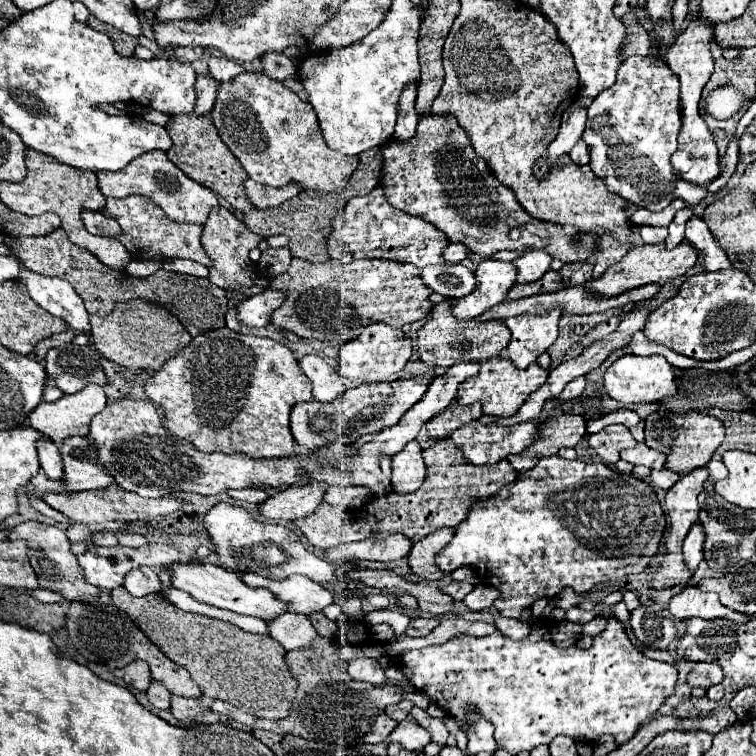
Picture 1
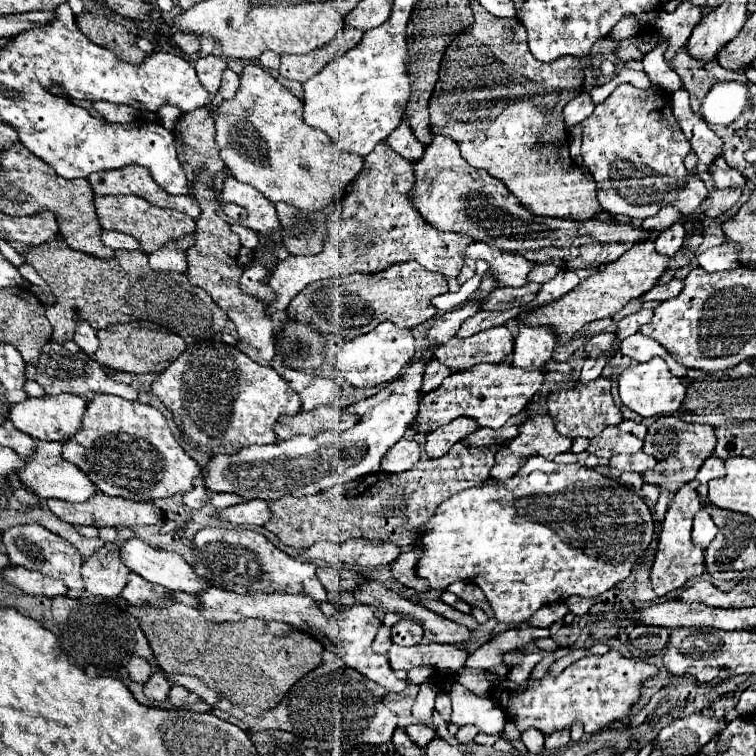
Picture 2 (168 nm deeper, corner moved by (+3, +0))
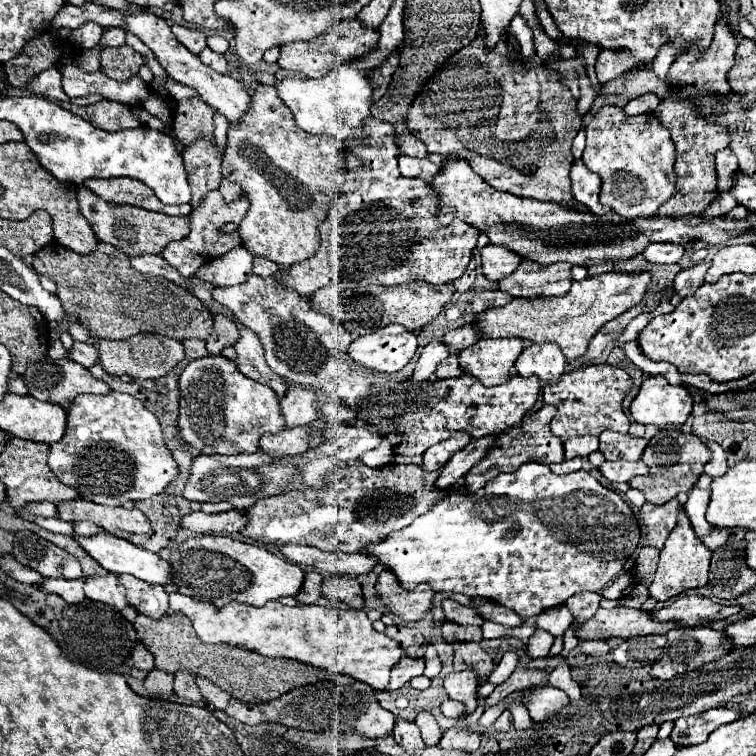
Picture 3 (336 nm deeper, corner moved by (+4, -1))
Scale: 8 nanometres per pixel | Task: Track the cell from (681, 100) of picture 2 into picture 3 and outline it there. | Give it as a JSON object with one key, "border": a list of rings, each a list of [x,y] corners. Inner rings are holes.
{"border":[[[730,148],[716,152],[716,174],[718,174],[718,192],[724,194],[732,188],[732,174],[736,174],[738,162]]]}

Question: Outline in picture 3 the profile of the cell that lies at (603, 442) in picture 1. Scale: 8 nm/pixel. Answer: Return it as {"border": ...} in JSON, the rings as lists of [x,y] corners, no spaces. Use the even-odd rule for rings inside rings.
{"border":[[[602,432],[600,434],[600,452],[606,460],[638,460],[646,448],[646,438],[634,438],[630,434]]]}

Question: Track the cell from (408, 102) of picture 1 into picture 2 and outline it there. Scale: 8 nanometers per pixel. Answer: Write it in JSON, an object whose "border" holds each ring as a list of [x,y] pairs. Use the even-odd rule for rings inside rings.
{"border":[[[403,119],[401,125],[387,137],[387,143],[395,153],[399,153],[403,159],[407,159],[411,163],[417,163],[425,151],[425,147],[413,137],[413,131],[409,129],[407,119]]]}

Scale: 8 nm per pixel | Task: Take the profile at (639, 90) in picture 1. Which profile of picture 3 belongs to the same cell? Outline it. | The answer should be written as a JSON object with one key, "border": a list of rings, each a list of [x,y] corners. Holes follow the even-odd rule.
{"border":[[[608,104],[592,116],[592,120],[584,126],[584,132],[586,148],[582,160],[588,170],[602,178],[602,206],[610,206],[622,218],[652,216],[662,202],[668,200],[668,196],[676,194],[676,146],[672,144],[668,130],[652,112],[628,116],[622,106]]]}

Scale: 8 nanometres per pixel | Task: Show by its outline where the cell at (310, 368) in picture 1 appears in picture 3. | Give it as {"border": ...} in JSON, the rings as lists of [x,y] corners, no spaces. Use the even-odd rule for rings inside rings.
{"border":[[[290,384],[284,398],[280,398],[286,428],[312,424],[318,418],[318,394],[300,384]]]}

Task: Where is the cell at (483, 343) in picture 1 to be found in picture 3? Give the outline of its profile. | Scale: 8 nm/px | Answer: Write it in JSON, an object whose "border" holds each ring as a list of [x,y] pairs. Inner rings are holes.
{"border":[[[480,338],[476,344],[458,352],[458,362],[466,374],[476,376],[484,386],[496,386],[500,382],[506,382],[506,378],[512,372],[510,368],[514,366],[522,348],[524,346],[520,338]]]}

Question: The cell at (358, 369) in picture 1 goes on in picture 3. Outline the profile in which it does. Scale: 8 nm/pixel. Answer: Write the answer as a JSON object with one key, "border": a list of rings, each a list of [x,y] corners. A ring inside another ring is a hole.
{"border":[[[388,324],[368,336],[356,338],[348,348],[348,356],[368,370],[394,374],[412,360],[416,348],[416,336],[410,330],[400,324]]]}

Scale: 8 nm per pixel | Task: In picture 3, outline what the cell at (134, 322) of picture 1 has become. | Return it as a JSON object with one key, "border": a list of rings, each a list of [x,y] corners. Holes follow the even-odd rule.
{"border":[[[136,334],[126,340],[100,340],[100,348],[98,348],[98,360],[102,368],[114,376],[156,380],[166,376],[170,370],[174,370],[182,358],[184,358],[182,342],[158,334]]]}

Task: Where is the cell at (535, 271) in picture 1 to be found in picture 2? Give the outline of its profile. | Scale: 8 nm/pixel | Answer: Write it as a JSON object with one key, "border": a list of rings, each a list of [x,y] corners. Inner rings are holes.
{"border":[[[471,243],[465,249],[465,257],[487,261],[493,277],[497,277],[497,281],[505,287],[525,285],[529,271],[535,267],[535,263],[527,261],[525,257],[521,257],[517,253],[505,253],[501,249],[493,249],[491,245],[485,245],[485,243]]]}

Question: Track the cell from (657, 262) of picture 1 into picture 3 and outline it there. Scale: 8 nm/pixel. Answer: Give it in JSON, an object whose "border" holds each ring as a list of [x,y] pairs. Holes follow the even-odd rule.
{"border":[[[606,272],[600,276],[590,276],[582,282],[572,282],[572,288],[564,296],[554,298],[516,298],[506,306],[486,310],[476,316],[480,322],[480,334],[490,338],[528,338],[532,342],[556,342],[568,360],[582,356],[590,338],[600,330],[602,324],[620,316],[628,308],[640,304],[646,288],[650,284],[648,272]]]}

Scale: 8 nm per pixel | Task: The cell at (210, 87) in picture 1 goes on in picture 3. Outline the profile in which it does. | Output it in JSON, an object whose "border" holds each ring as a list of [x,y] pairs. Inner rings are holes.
{"border":[[[204,48],[204,50],[200,52],[200,60],[202,60],[206,66],[210,66],[212,70],[216,70],[218,74],[228,74],[228,64],[226,64],[224,56],[218,54],[218,52],[214,52],[214,50],[210,50],[210,48]]]}

